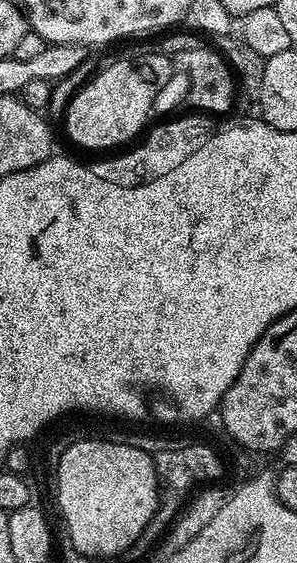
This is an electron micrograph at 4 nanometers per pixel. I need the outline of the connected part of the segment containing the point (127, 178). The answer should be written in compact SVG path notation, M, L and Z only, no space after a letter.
M205 113L189 114L183 119L171 118L171 123L160 122L162 124L150 136L147 134L137 144L139 147L135 151L123 150L118 153L123 155L118 155L115 159L102 157L99 158L102 159L99 163L86 161L84 170L90 171L94 179L102 179L102 183L110 183L114 191L142 191L142 187L150 187L150 183L158 183L158 179L166 179L166 175L174 175L174 171L178 171L182 163L190 163L190 159L194 159L194 155L198 155L202 147L210 147L210 143L214 143L218 135L226 135L226 131L238 131L238 121L223 121Z

